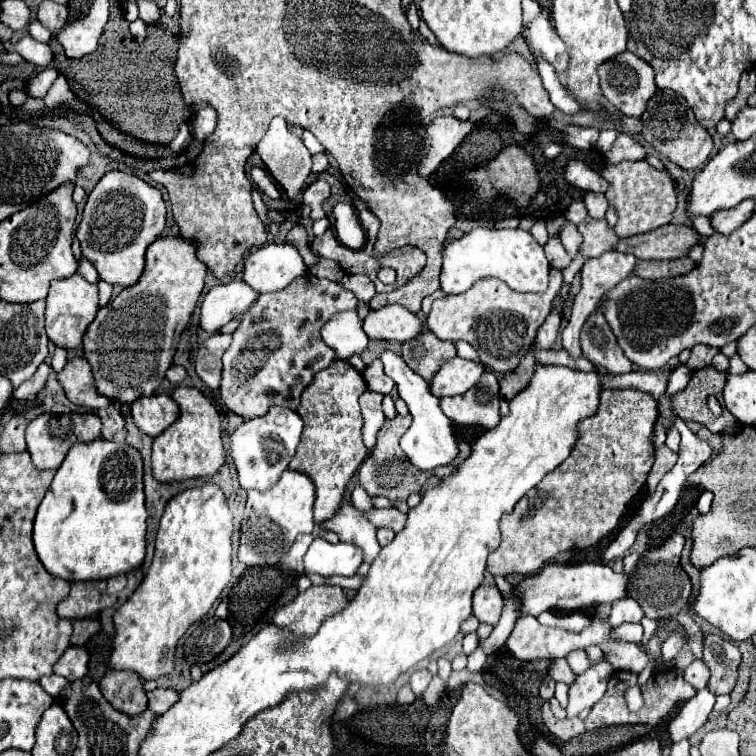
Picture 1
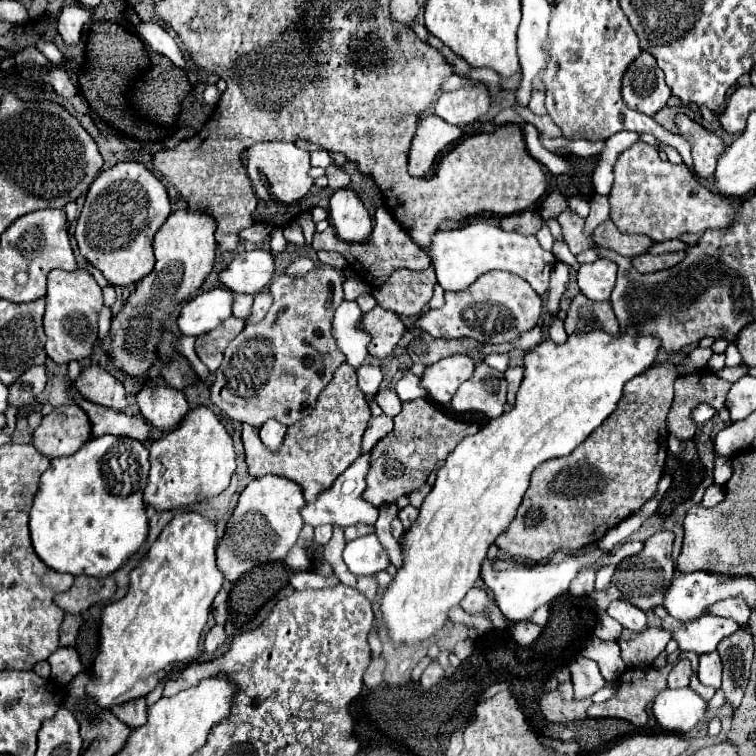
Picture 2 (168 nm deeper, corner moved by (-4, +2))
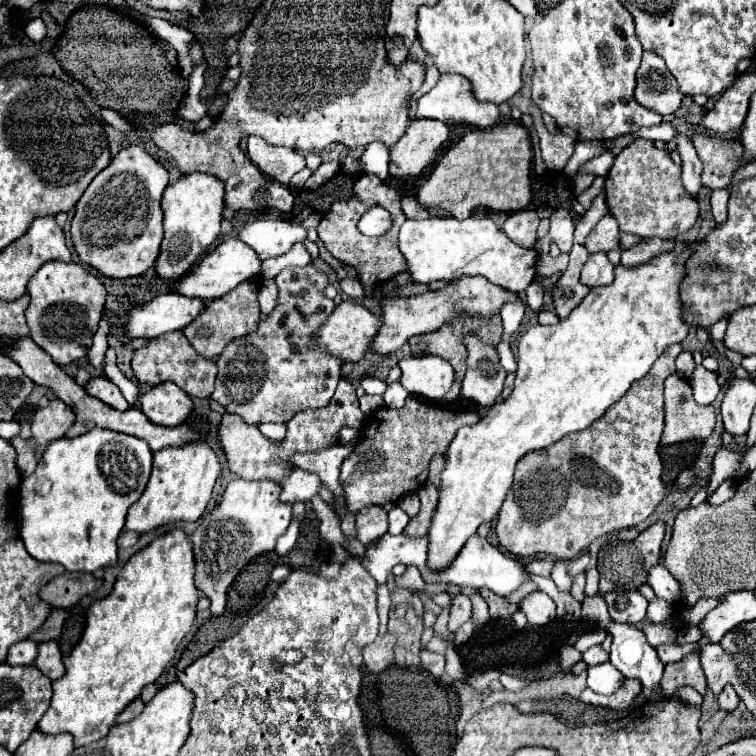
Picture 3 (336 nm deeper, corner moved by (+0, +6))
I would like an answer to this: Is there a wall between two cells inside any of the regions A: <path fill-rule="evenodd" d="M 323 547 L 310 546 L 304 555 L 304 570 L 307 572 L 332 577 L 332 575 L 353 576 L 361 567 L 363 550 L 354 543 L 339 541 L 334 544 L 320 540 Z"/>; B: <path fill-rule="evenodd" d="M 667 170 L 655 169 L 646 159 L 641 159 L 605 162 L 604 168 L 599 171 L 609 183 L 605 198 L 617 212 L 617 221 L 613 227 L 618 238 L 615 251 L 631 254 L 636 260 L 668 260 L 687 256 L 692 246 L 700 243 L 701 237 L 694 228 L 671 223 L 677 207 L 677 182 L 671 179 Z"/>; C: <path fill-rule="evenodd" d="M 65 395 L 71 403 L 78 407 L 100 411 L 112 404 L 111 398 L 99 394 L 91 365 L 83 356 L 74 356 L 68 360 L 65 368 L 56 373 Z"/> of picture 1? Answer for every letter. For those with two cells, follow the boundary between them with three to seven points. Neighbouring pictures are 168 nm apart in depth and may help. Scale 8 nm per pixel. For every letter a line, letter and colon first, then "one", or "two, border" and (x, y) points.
A: one
B: two, border (670, 223), (668, 222), (663, 226), (646, 232), (618, 238)
C: one

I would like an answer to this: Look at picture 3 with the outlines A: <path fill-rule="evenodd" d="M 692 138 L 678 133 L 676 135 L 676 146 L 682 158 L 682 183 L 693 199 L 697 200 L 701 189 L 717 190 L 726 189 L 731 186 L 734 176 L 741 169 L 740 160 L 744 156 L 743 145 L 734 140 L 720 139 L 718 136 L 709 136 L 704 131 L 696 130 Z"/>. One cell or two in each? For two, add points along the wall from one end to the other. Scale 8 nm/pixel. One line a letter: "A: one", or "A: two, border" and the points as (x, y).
A: two, border (692, 138), (692, 145), (703, 166), (701, 172), (703, 186)

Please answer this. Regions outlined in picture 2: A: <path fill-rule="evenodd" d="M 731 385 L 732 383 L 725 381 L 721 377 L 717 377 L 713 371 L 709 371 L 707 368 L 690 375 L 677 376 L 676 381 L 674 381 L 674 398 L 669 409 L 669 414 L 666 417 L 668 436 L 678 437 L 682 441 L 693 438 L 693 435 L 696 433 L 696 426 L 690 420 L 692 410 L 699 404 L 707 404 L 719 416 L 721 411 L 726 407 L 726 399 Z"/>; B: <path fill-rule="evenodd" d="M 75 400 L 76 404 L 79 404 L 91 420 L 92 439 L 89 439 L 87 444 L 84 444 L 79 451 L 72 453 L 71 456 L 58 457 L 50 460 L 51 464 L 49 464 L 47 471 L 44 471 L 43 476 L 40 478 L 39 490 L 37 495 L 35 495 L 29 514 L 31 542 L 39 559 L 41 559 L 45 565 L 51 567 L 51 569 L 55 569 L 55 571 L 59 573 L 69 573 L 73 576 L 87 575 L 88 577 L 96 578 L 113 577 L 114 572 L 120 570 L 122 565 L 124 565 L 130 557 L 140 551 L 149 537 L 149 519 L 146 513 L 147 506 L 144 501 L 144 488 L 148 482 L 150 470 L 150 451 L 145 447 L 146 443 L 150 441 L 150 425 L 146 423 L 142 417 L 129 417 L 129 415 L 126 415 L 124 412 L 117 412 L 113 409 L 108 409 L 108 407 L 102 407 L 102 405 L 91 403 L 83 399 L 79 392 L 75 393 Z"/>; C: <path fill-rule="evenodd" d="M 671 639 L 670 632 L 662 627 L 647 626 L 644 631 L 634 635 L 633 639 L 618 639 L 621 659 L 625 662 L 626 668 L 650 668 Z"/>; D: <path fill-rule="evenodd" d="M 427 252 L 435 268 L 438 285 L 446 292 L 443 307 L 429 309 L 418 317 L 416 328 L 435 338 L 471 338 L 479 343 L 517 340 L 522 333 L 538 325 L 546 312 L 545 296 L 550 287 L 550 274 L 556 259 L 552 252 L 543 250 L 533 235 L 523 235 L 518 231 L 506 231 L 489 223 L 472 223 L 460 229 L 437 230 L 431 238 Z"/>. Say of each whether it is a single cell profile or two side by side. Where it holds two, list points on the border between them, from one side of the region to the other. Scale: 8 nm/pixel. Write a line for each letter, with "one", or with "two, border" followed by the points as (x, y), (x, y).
A: one
B: two, border (92, 436), (100, 436), (107, 433), (117, 434), (130, 436), (145, 443)
C: one
D: two, border (446, 292), (465, 288), (485, 272), (502, 269), (522, 278), (544, 298)

